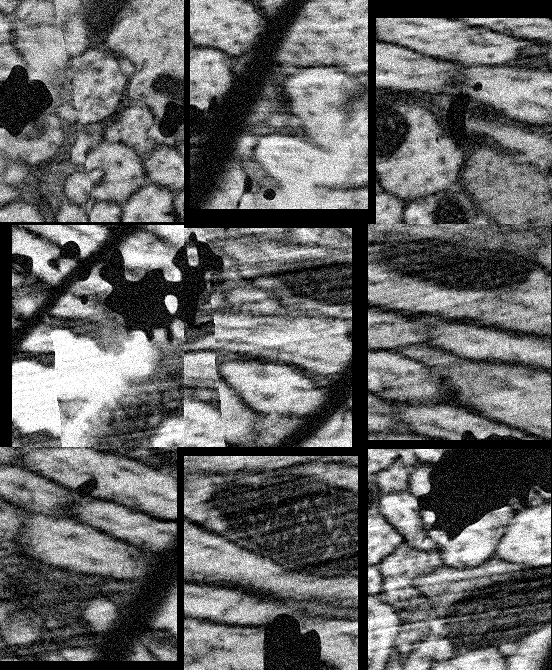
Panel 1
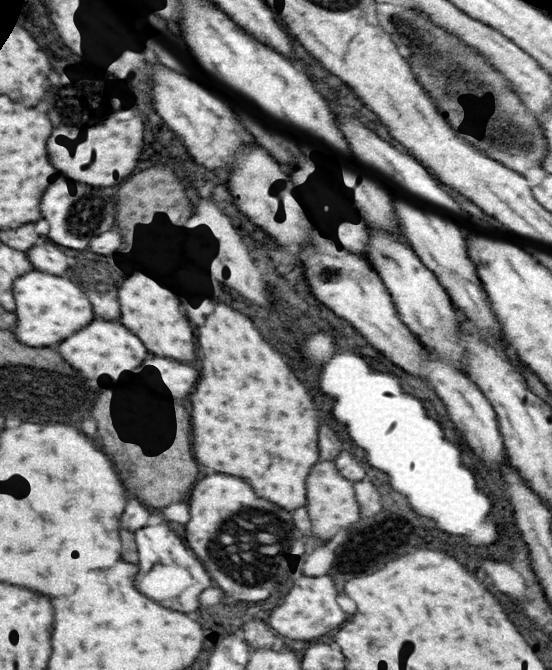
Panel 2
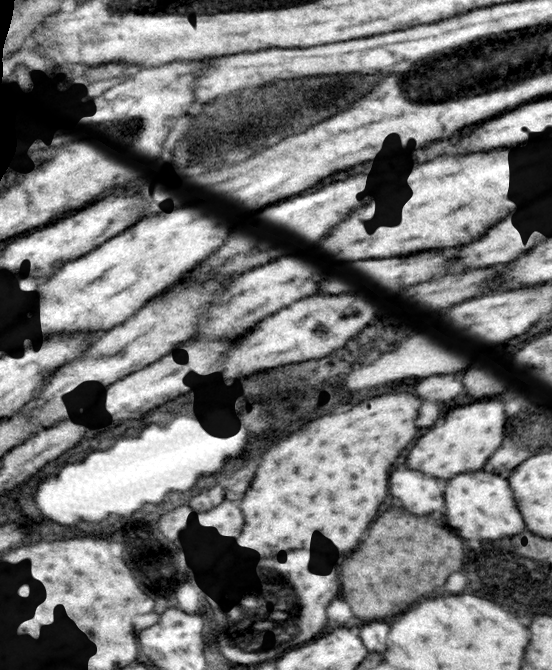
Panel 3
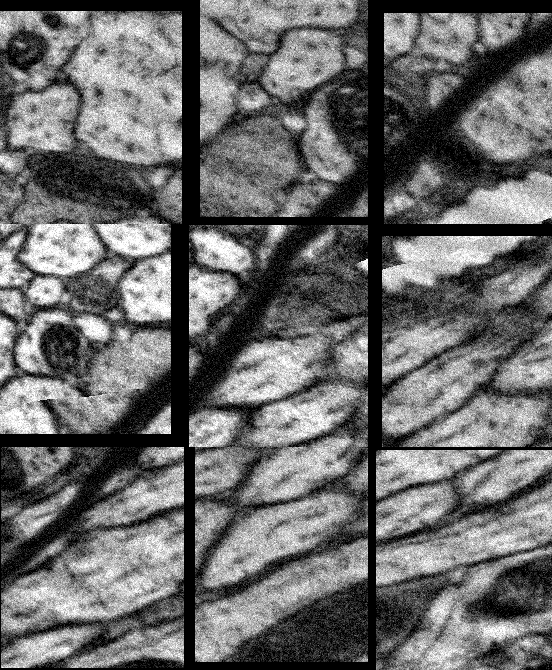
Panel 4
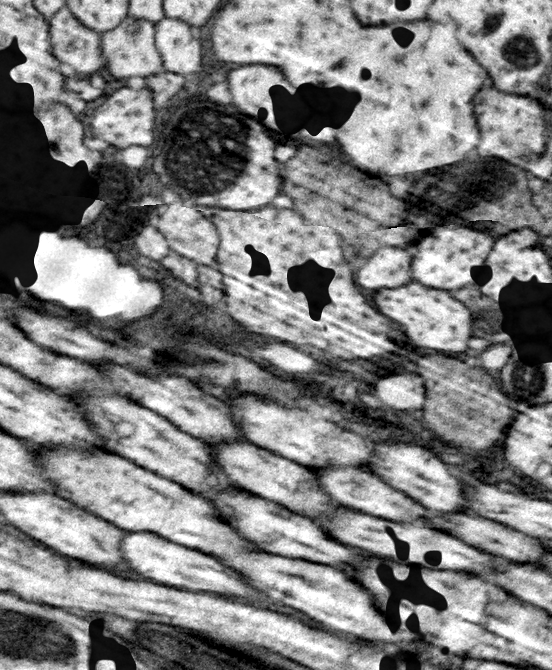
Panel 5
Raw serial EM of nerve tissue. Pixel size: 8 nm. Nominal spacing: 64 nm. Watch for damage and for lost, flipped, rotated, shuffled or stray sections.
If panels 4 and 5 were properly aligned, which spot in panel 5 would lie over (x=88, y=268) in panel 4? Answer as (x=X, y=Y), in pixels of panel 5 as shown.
(x=491, y=298)

